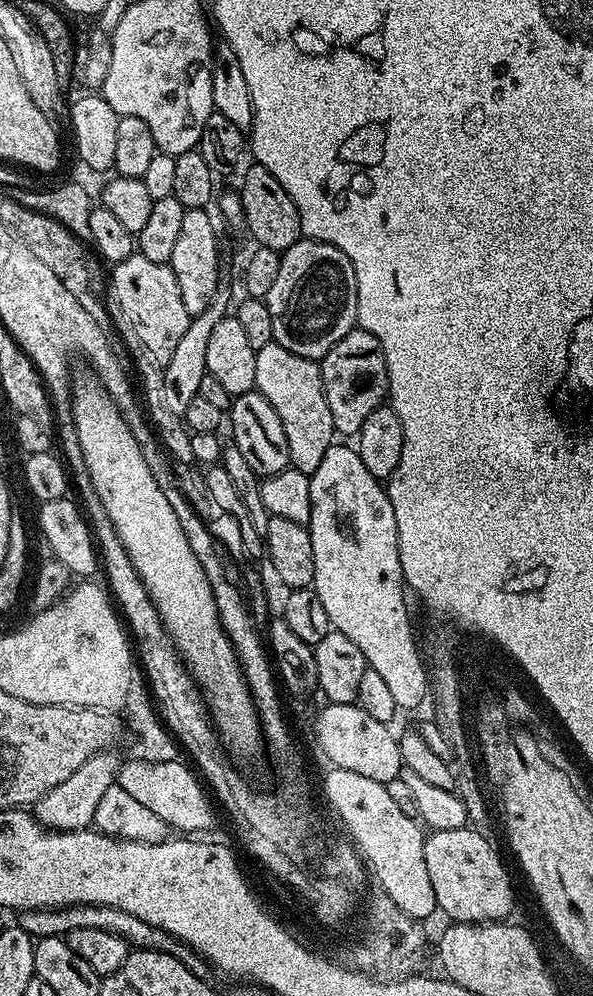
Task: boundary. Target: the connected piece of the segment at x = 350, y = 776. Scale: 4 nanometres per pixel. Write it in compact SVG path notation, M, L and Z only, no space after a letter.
M335 766L327 769L324 776L324 796L332 803L334 811L340 815L342 823L348 827L351 843L358 849L367 871L380 883L379 891L392 899L402 910L414 920L427 921L431 912L437 911L434 886L430 882L430 873L426 871L426 854L424 841L426 832L411 815L404 813L404 808L388 793L388 788L377 778L366 778L366 774L354 774L354 770L342 770Z

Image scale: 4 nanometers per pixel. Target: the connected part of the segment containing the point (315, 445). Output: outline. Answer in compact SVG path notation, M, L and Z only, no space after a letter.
M275 342L262 346L256 350L255 391L261 392L266 402L274 406L278 418L282 418L291 467L311 477L312 472L318 470L328 447L334 443L330 406L326 406L319 363L302 358Z

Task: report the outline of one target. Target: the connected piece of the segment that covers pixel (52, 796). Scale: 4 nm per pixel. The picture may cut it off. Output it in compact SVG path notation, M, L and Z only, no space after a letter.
M105 750L86 758L66 782L54 786L44 797L37 800L34 805L34 815L45 829L55 830L60 834L76 834L79 828L84 828L93 823L95 811L98 810L98 802L102 794L110 790L116 784L116 774L120 770L122 756L116 750Z

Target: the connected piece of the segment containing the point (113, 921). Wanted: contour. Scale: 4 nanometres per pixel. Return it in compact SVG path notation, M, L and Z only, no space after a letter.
M70 904L67 908L31 908L28 912L21 912L18 916L19 927L24 928L33 938L41 936L64 936L79 928L90 930L107 930L110 934L118 934L133 949L152 948L155 952L165 952L183 962L196 976L207 977L210 965L203 956L192 951L181 940L174 939L169 932L155 928L150 922L142 922L142 918L134 918L126 910L118 910L114 906L94 906L93 904Z

